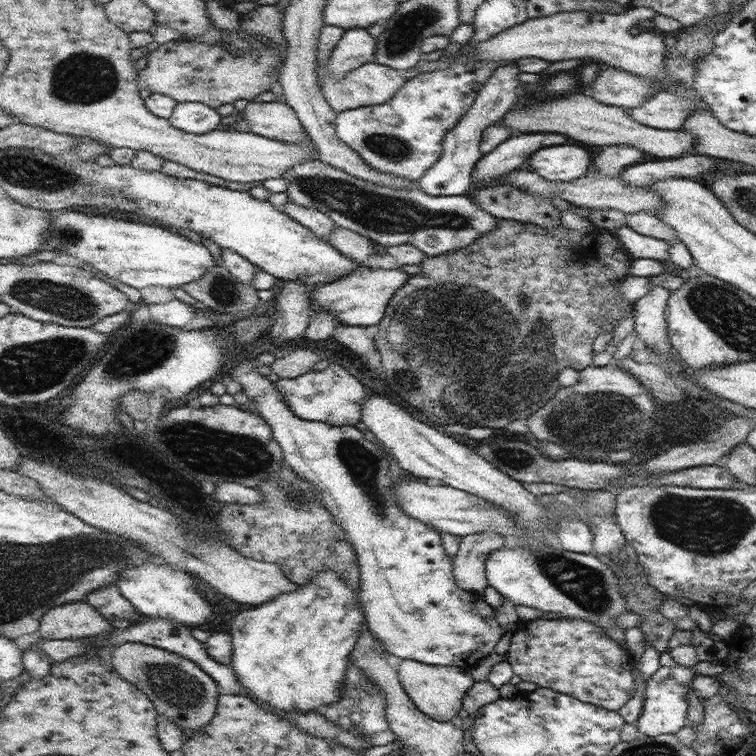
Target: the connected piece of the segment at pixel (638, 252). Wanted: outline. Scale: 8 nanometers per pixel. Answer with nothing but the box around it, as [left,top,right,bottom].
[613,226,669,260]

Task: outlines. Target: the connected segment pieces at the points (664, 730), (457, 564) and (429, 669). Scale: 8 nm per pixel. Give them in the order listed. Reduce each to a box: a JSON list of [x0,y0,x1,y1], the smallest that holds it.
[[637,666,695,736],[453,532,509,594],[397,660,475,722]]

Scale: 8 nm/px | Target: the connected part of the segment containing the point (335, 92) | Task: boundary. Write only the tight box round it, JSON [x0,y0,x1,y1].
[315,24,407,114]

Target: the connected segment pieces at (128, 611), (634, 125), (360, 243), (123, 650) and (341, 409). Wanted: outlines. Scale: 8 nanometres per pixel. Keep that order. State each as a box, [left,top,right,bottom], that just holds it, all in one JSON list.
[[87,584,141,622],[501,94,695,158],[329,226,375,264],[111,642,217,738],[273,364,365,426]]

